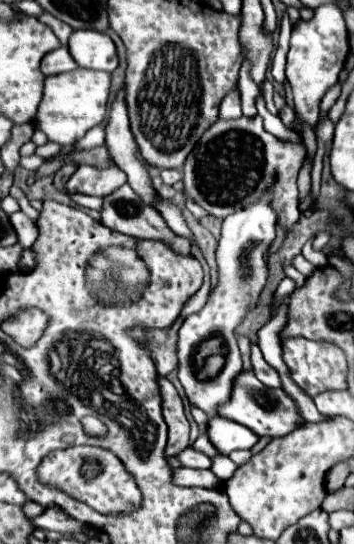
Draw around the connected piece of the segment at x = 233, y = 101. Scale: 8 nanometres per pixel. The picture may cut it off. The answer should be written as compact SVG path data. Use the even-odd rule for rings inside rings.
M234 89L234 91L230 91L222 99L218 119L238 119L238 117L242 117L242 111L240 111L240 93L238 93L238 89Z

